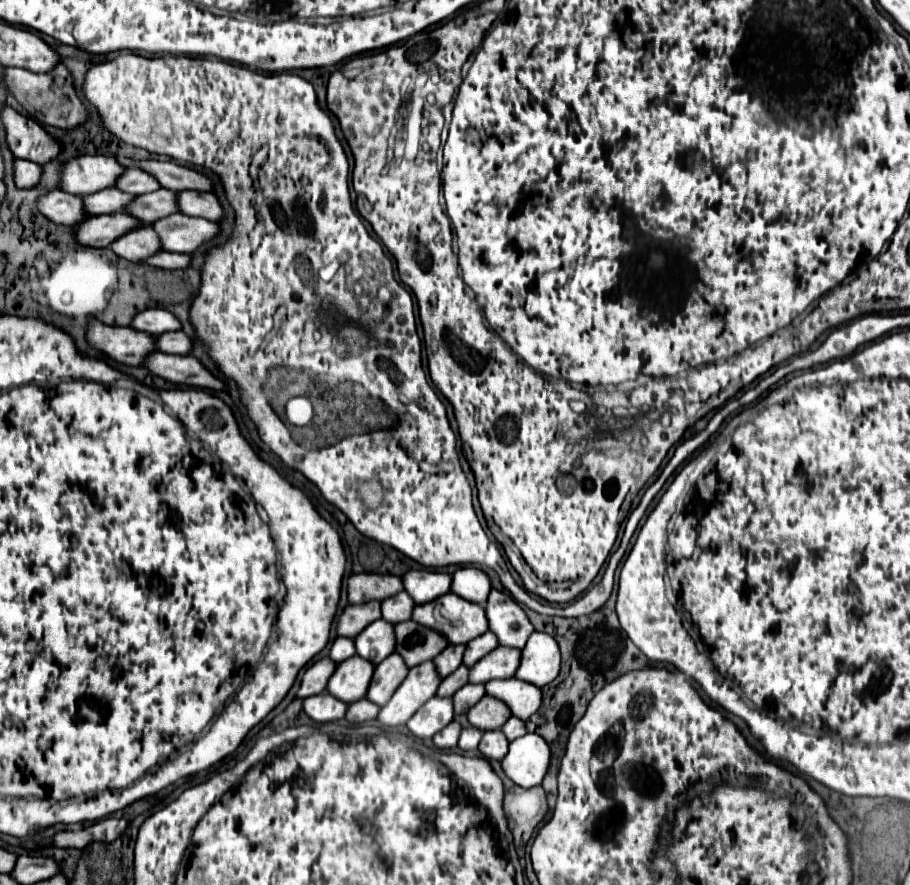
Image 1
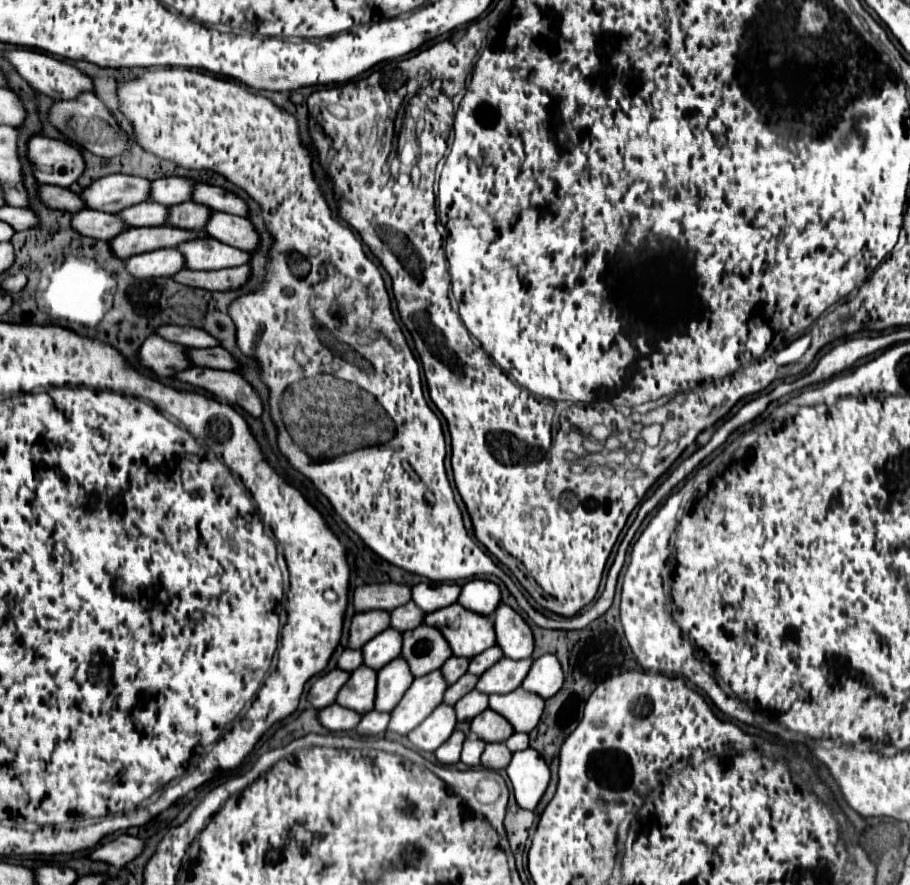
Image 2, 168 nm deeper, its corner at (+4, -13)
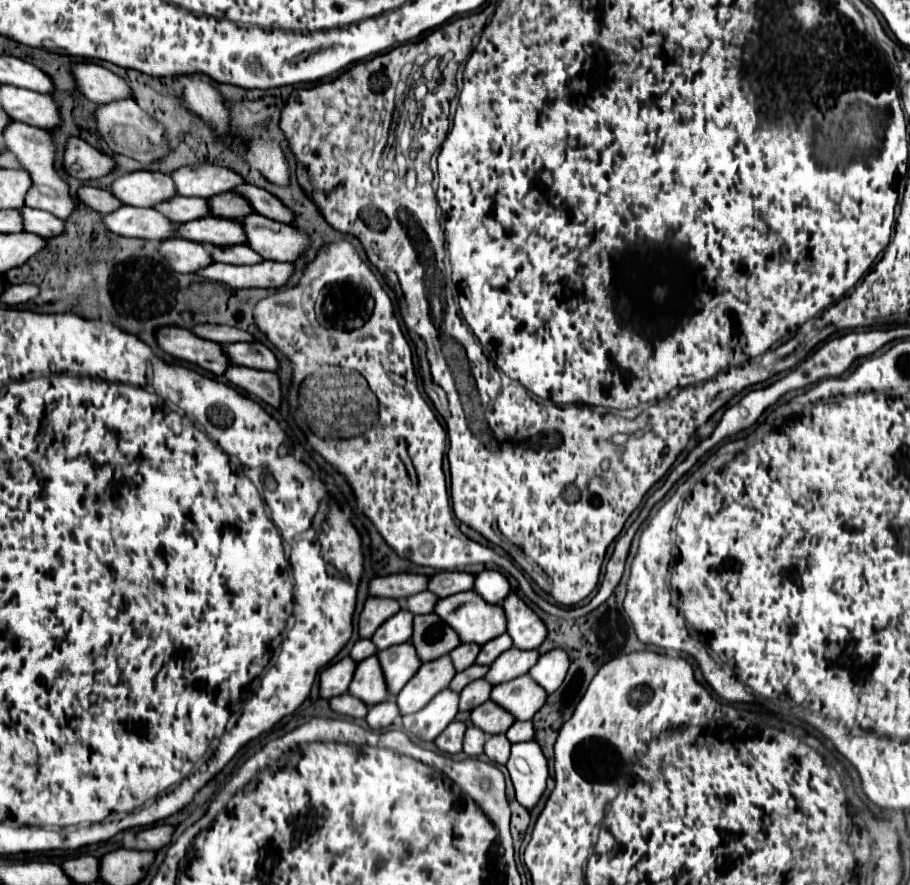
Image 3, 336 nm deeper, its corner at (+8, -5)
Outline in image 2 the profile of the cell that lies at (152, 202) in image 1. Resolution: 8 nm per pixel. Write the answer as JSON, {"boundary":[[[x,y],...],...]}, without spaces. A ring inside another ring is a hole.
{"boundary":[[[184,202],[170,206],[170,218],[168,226],[178,226],[184,230],[202,230],[208,222],[208,214],[212,210],[208,206],[198,206],[198,202]]]}

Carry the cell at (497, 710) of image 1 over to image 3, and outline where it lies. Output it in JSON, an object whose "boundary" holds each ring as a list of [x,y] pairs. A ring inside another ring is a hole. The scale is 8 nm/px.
{"boundary":[[[488,700],[472,710],[472,724],[486,734],[504,734],[514,724],[514,718],[512,714],[500,710],[500,706]]]}

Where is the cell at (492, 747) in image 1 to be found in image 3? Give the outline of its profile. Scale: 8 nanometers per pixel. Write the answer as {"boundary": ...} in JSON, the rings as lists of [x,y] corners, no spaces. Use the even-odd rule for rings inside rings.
{"boundary":[[[496,734],[496,736],[488,736],[486,744],[484,744],[484,754],[488,756],[490,762],[496,764],[506,764],[508,756],[510,756],[510,742],[504,734]]]}

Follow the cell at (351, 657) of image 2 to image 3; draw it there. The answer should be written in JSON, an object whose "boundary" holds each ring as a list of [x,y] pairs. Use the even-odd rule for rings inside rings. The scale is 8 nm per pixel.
{"boundary":[[[358,640],[350,650],[350,658],[354,662],[360,662],[360,660],[372,656],[372,654],[376,654],[376,648],[372,646],[372,640]]]}

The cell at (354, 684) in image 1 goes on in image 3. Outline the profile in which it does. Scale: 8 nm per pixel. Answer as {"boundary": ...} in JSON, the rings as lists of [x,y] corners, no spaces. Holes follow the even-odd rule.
{"boundary":[[[370,656],[370,658],[358,662],[354,678],[348,688],[348,694],[360,698],[368,706],[378,704],[388,698],[388,692],[384,690],[384,674],[380,670],[376,656]]]}

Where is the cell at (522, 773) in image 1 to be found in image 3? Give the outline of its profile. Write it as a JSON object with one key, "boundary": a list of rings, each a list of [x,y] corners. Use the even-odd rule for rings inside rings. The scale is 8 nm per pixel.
{"boundary":[[[534,740],[512,744],[510,760],[506,762],[512,784],[516,788],[516,800],[532,810],[546,790],[548,760]]]}

